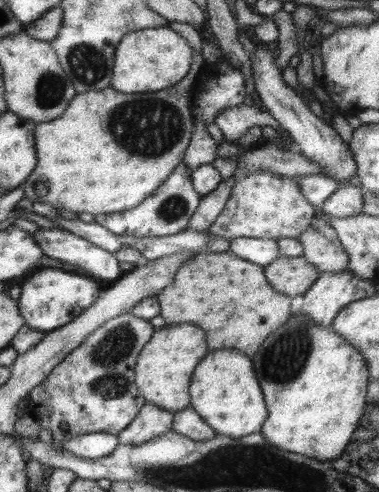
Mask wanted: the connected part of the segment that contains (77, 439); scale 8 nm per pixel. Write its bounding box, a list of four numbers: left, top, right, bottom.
[57,432,119,460]

